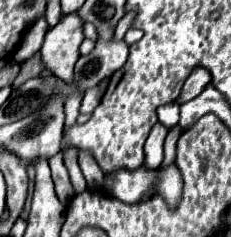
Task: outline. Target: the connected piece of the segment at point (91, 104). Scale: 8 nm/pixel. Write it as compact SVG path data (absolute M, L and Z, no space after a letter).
M95 86L93 90L87 90L85 96L83 96L83 102L81 102L81 112L83 114L91 114L95 110L95 106L99 104L99 100L101 100L99 86Z

